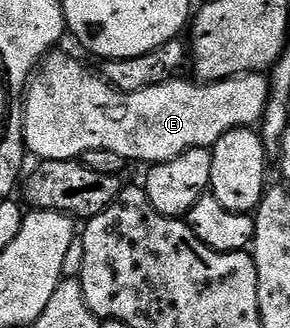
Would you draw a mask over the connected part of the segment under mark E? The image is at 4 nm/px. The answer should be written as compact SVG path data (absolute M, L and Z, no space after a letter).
M54 50L40 61L25 89L23 103L23 134L30 153L42 160L75 160L84 158L91 150L111 150L126 162L138 160L144 166L162 164L192 148L212 149L223 134L233 128L247 128L261 119L269 97L269 82L262 73L248 72L245 76L232 76L226 80L194 82L178 78L166 84L151 86L147 90L121 92L106 82L104 75L92 72L73 56Z

